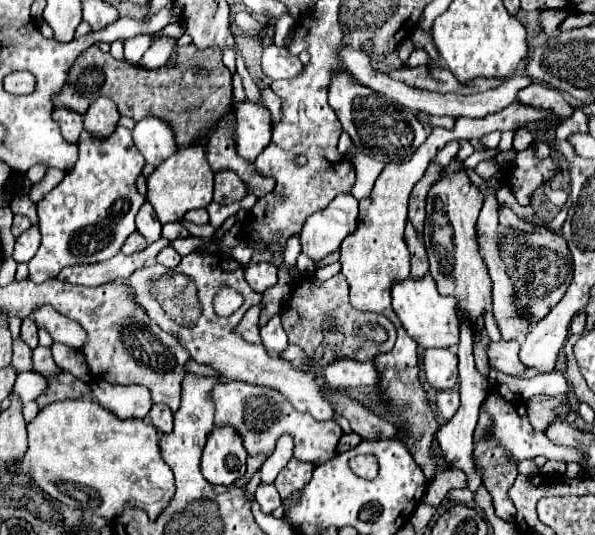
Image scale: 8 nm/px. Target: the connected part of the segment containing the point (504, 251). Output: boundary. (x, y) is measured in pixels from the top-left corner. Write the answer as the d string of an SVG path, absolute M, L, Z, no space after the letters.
M534 225L534 231L530 233L508 227L506 235L498 239L498 247L506 267L514 267L508 271L508 277L516 287L516 303L526 307L530 321L540 321L564 297L572 279L572 255L564 237L542 225Z

